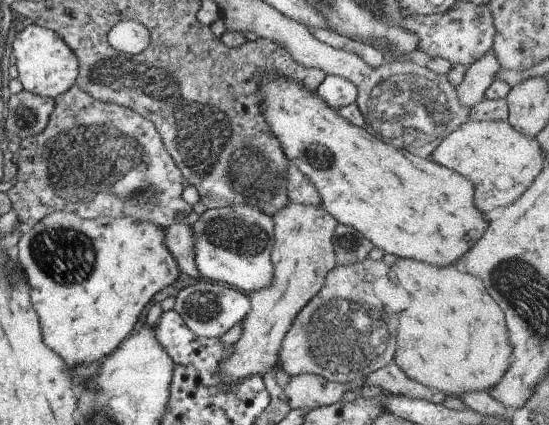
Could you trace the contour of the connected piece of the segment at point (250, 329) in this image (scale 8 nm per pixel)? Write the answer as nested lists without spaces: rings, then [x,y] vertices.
[[[288,202],[272,215],[274,235],[270,258],[273,280],[267,288],[250,292],[250,309],[244,318],[241,336],[229,346],[231,354],[221,360],[217,368],[221,384],[237,384],[245,376],[263,375],[271,366],[276,366],[281,341],[295,315],[317,294],[324,276],[335,267],[331,236],[337,223],[321,204],[309,206]]]

